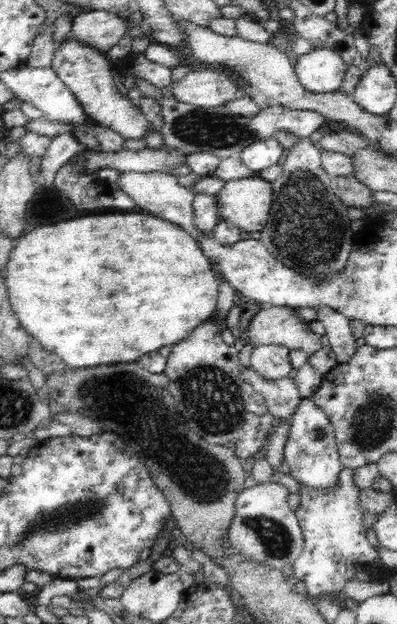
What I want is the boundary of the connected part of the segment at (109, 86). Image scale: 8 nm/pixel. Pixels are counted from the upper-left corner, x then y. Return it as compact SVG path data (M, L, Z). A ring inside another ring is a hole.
M69 32L66 41L54 48L50 67L81 103L84 113L88 114L95 124L103 124L107 129L115 131L117 135L127 140L145 138L149 132L153 132L149 118L145 117L143 111L135 108L135 104L117 90L110 67L111 61L106 58L106 55L77 42L75 37L72 32Z

